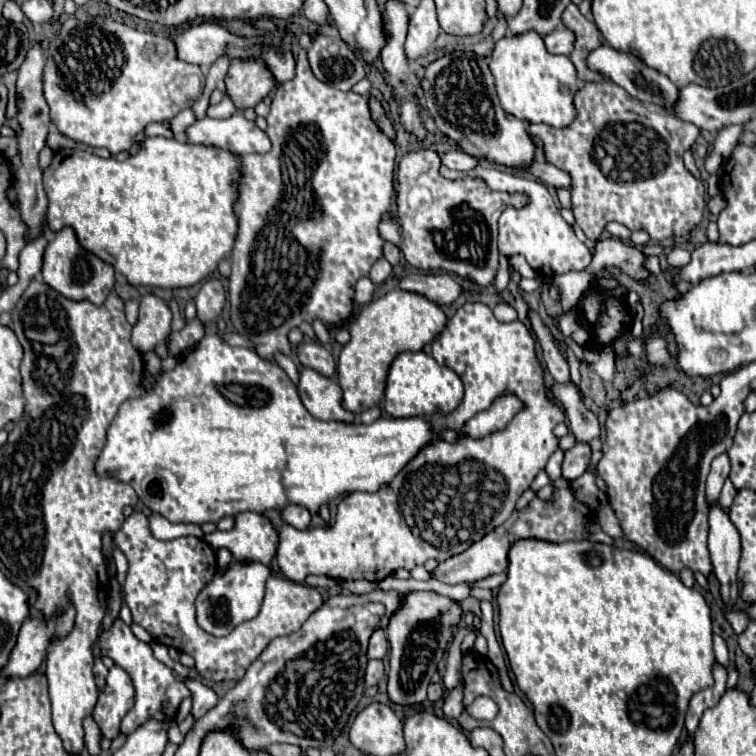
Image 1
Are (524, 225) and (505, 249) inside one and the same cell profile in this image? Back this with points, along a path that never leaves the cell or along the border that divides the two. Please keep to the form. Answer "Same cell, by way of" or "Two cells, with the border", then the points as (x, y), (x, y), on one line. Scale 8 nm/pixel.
Same cell, by way of (524, 243)

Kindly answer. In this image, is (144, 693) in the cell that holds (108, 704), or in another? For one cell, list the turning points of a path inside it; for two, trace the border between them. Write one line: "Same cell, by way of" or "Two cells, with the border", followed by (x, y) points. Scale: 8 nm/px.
Two cells, with the border (115, 665), (119, 665), (119, 667), (122, 667), (129, 673), (135, 688), (133, 708), (123, 717), (120, 732)

